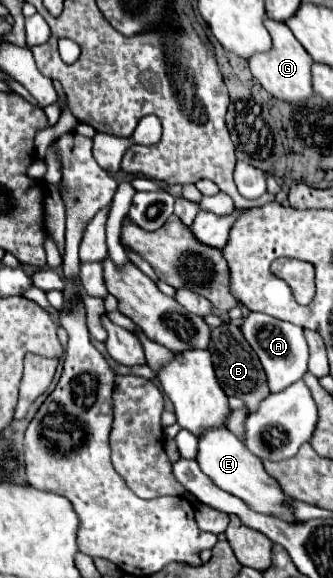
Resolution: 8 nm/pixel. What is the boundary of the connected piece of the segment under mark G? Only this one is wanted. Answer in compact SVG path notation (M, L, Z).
M266 19L264 27L268 29L272 37L272 49L266 53L256 53L250 57L250 71L254 79L260 81L260 85L276 99L284 101L304 101L312 95L312 75L310 75L310 65L314 63L306 49L300 45L300 41L292 35L292 31L280 23Z

